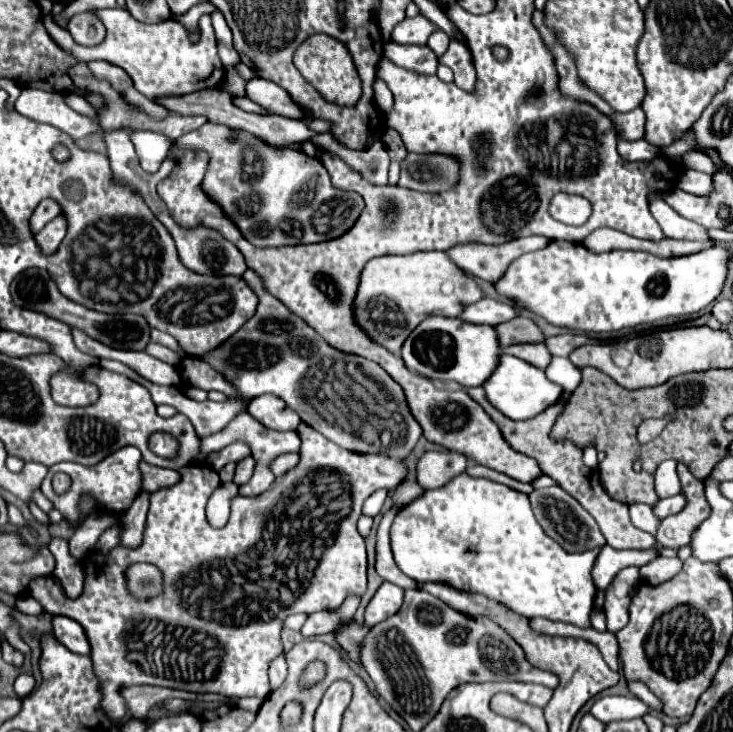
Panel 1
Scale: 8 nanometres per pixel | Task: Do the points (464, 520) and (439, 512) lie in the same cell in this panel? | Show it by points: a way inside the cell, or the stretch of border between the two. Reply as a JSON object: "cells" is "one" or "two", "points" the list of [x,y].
{"cells":"one","points":[[451,515]]}

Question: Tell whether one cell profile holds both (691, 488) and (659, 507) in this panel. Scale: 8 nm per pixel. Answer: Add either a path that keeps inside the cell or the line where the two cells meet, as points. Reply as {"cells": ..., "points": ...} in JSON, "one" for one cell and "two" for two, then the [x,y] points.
{"cells":"two","points":[[660,521],[664,520],[664,518],[667,518],[668,516],[677,514],[678,512],[681,512],[684,509],[685,498],[684,495],[681,493]]}

